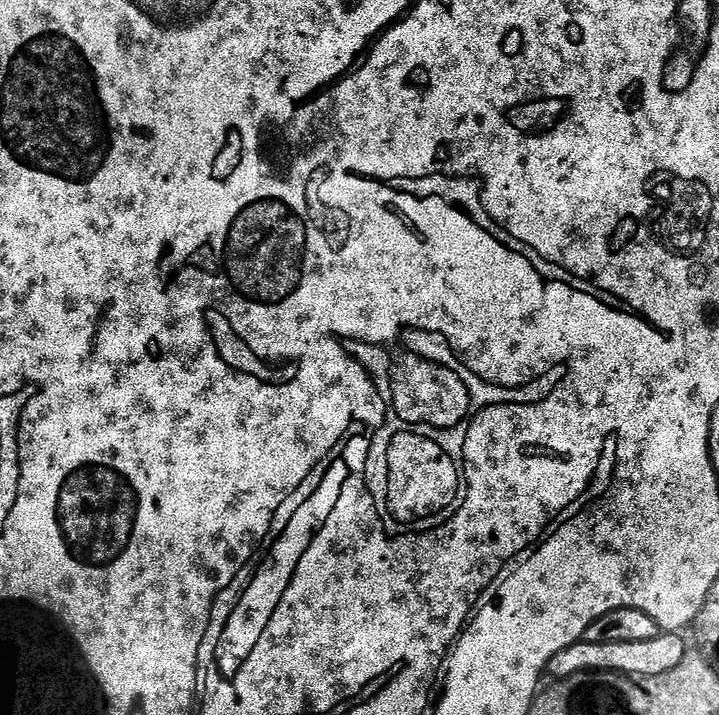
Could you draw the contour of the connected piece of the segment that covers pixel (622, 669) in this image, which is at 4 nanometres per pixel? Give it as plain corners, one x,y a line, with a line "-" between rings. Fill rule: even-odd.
661,631
658,638
650,638
650,642
606,642
605,644
585,644
583,642
570,645
566,650
554,654
548,664
547,675
556,680
564,680
579,672
619,672
621,676
633,678
651,678
661,676
686,655
683,635
675,632

